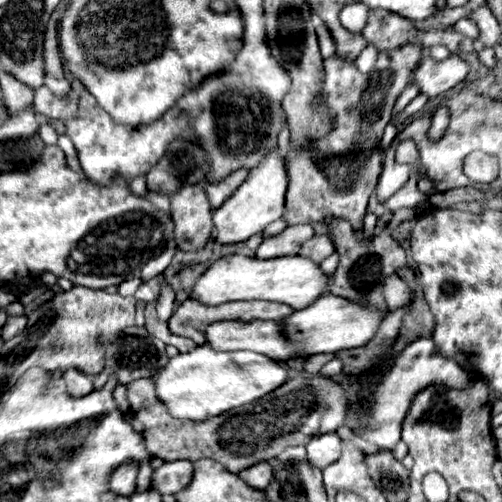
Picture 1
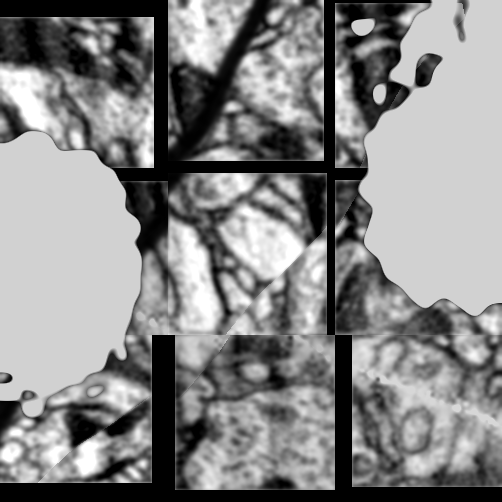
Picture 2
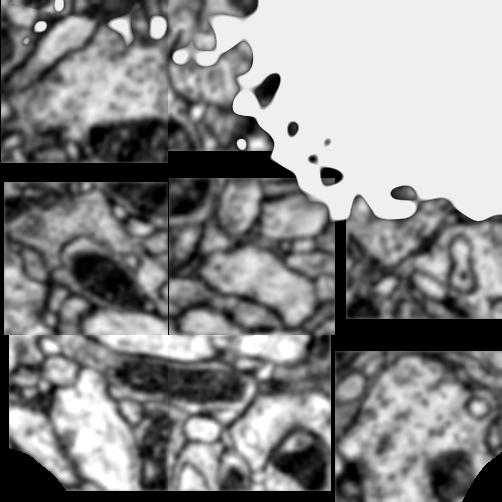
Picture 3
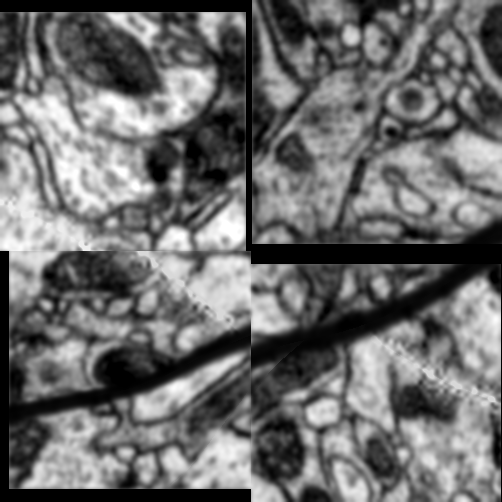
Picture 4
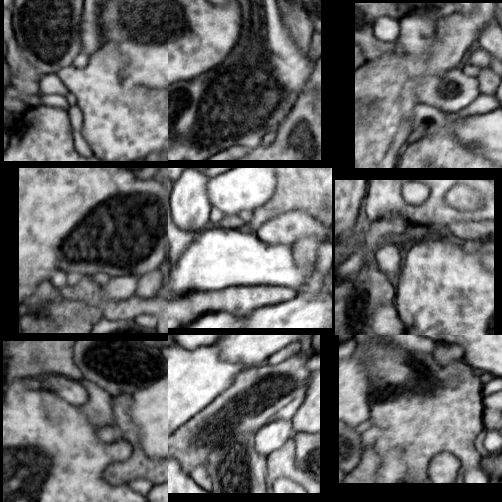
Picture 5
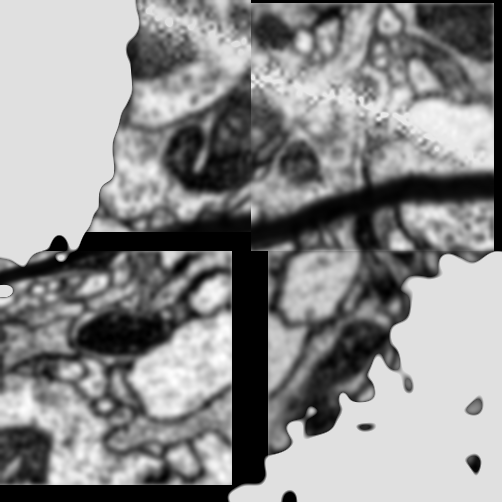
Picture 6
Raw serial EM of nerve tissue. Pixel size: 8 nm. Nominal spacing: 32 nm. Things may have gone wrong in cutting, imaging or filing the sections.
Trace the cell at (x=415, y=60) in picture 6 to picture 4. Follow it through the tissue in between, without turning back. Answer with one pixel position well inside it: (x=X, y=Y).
(x=468, y=102)

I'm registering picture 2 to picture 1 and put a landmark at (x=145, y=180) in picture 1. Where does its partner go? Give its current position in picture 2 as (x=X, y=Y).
(x=245, y=112)

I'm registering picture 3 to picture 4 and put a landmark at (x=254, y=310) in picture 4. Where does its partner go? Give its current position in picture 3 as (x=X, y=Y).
(x=280, y=286)

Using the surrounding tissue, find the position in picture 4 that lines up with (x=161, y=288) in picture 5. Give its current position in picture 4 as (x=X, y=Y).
(x=157, y=306)

